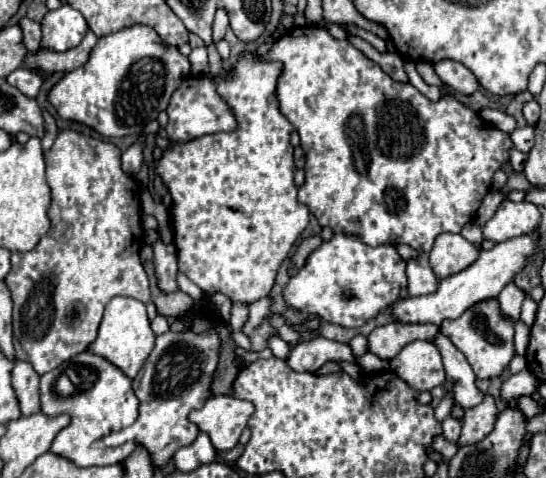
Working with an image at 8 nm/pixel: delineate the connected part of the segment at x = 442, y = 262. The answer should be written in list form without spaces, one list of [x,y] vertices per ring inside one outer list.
[[[443,234],[437,236],[435,246],[429,254],[431,268],[437,274],[437,278],[449,278],[451,274],[457,274],[459,270],[465,270],[471,266],[479,256],[477,248],[443,248]]]

